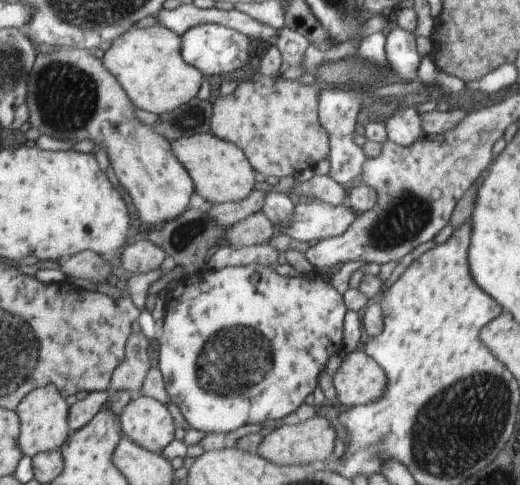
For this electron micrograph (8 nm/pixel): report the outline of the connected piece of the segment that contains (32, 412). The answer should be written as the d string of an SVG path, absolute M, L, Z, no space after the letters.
M46 384L46 387L39 387L26 394L17 407L16 412L21 421L18 441L24 457L34 457L41 452L58 450L60 445L67 441L69 421L66 421L66 415L68 415L68 405L58 390L54 384Z

